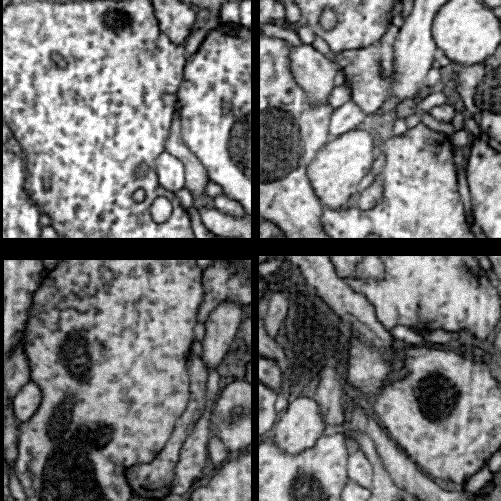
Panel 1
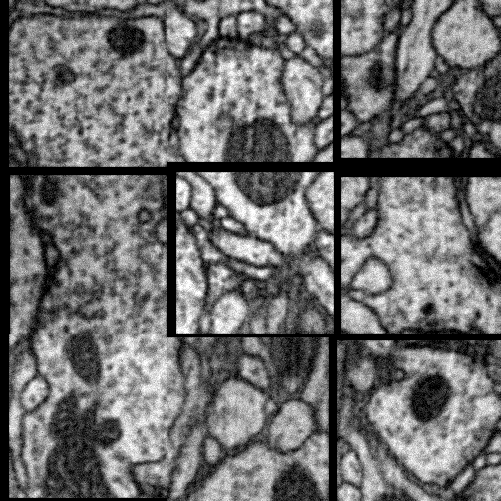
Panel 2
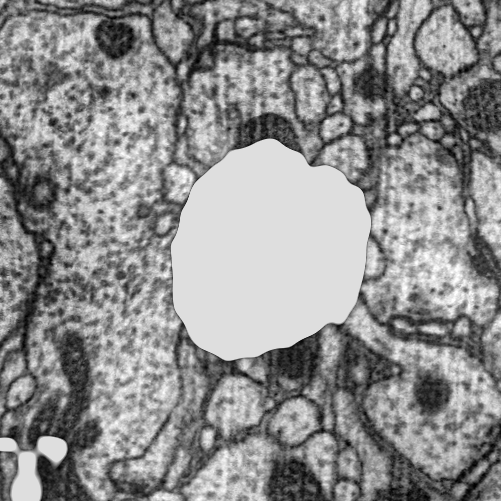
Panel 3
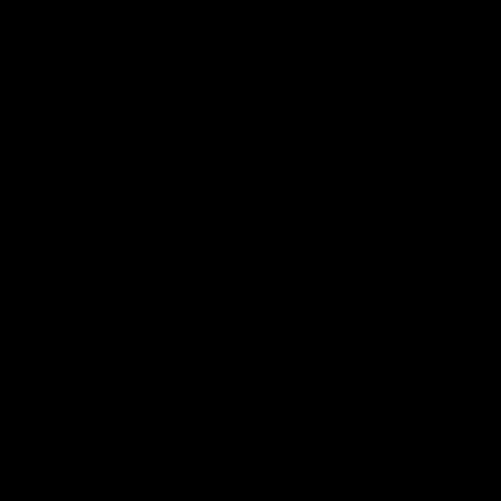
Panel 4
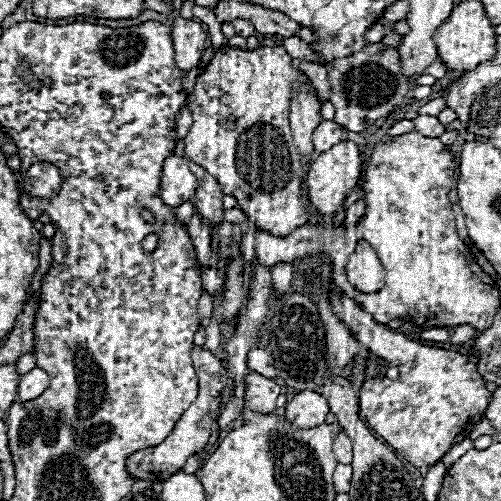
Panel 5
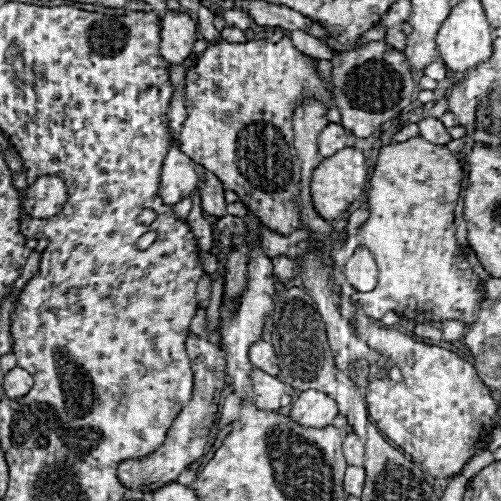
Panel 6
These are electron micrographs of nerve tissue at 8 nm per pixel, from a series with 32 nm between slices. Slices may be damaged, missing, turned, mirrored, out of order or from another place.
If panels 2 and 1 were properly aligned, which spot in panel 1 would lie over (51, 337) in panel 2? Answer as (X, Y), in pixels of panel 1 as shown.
(45, 339)

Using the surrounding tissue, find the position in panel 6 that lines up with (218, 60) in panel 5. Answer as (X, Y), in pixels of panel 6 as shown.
(209, 53)

